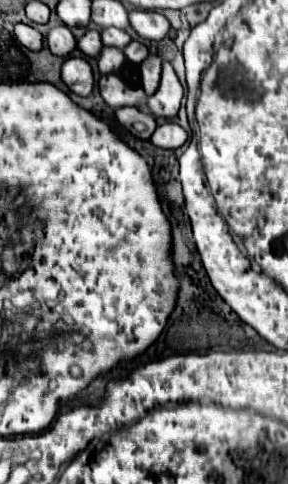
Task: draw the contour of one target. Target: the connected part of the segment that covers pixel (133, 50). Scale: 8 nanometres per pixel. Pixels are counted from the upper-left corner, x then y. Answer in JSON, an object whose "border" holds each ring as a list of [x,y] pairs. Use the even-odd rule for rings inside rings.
{"border":[[[132,41],[132,43],[124,49],[124,55],[128,57],[128,61],[140,65],[140,63],[148,57],[148,49],[146,49],[146,45],[142,45],[142,43],[138,43],[138,41]]]}

